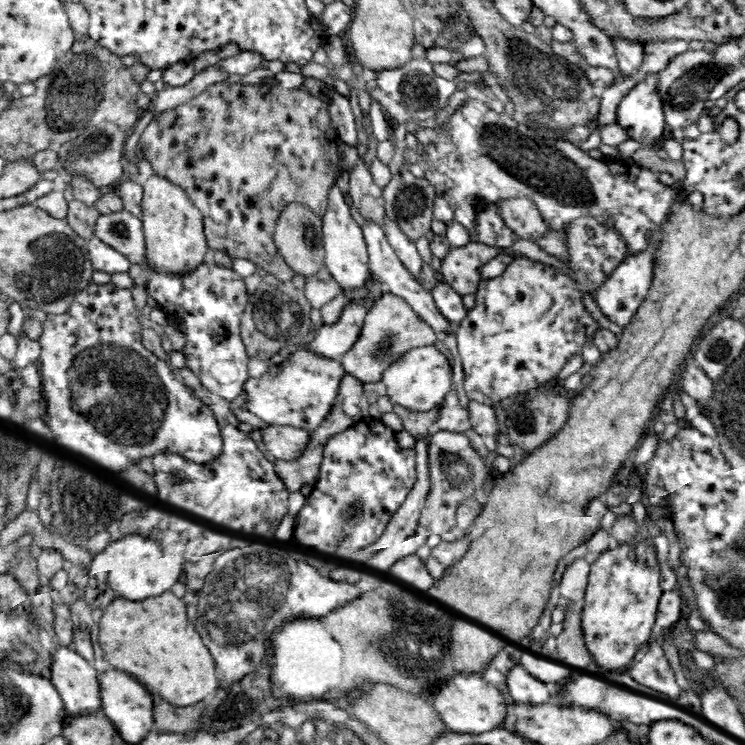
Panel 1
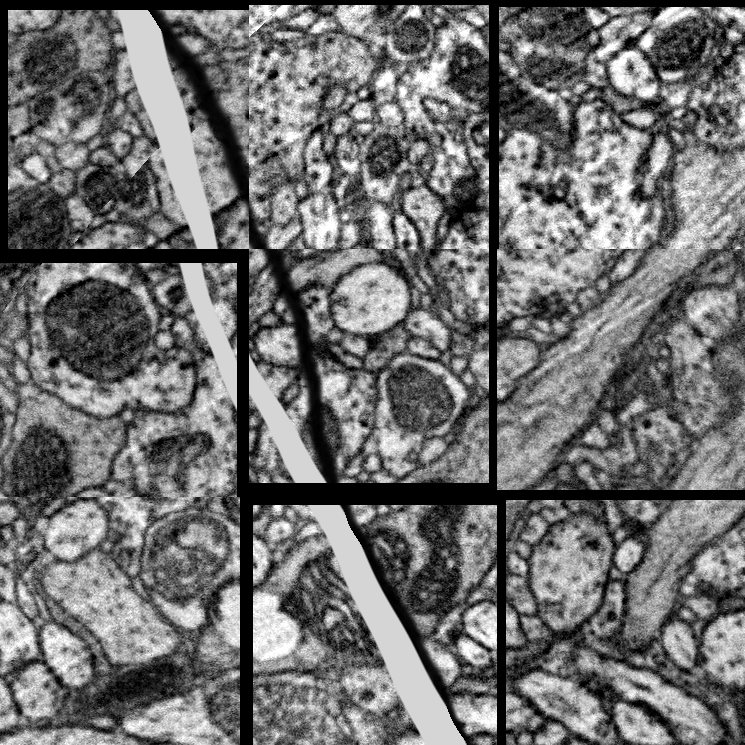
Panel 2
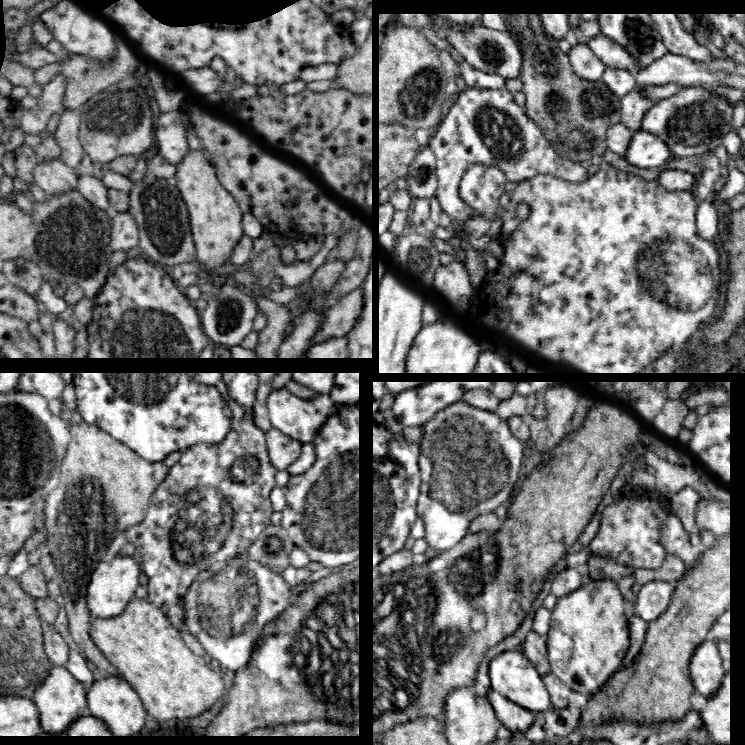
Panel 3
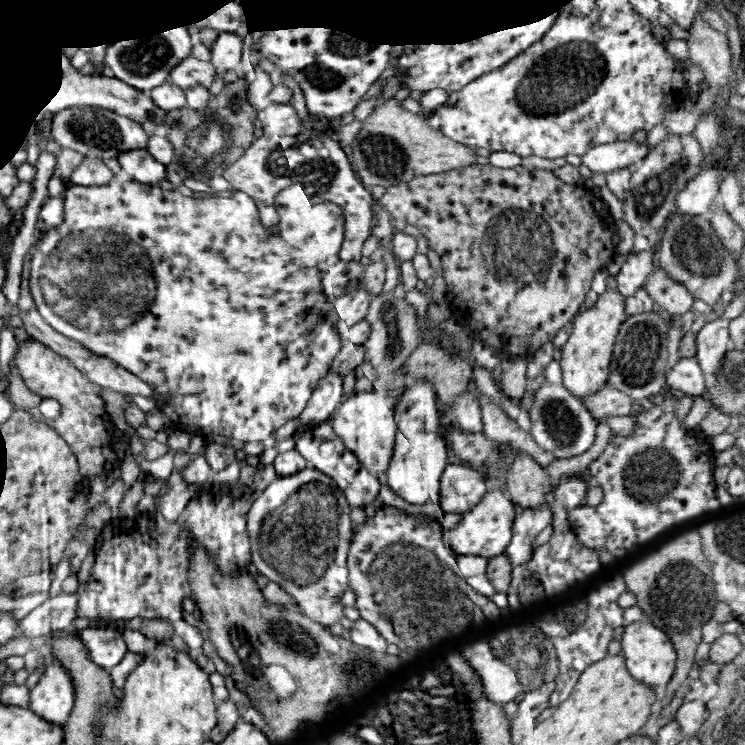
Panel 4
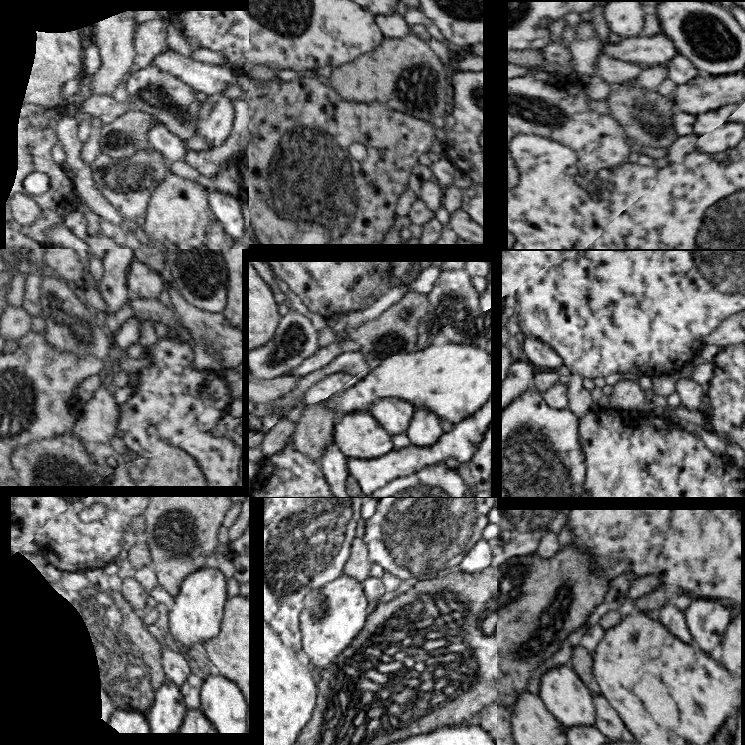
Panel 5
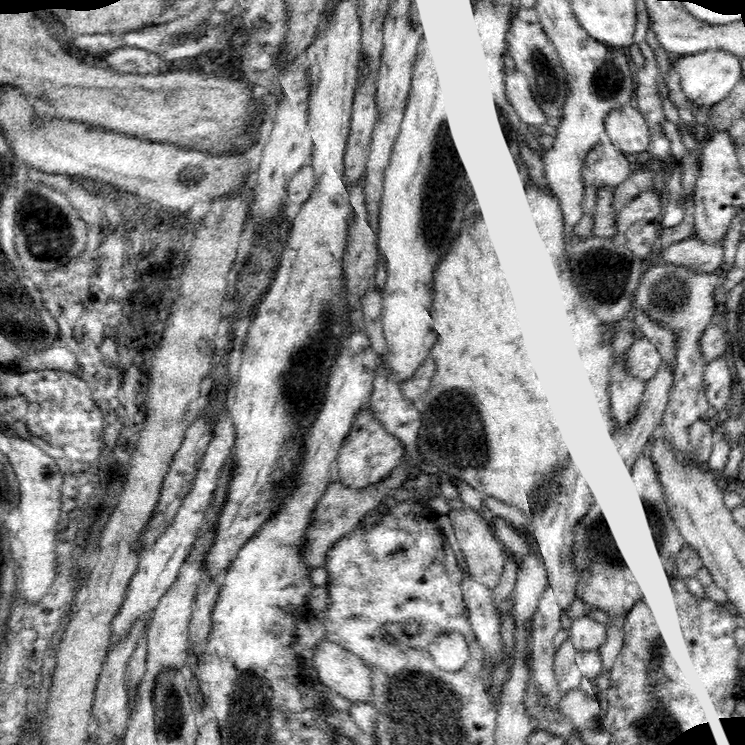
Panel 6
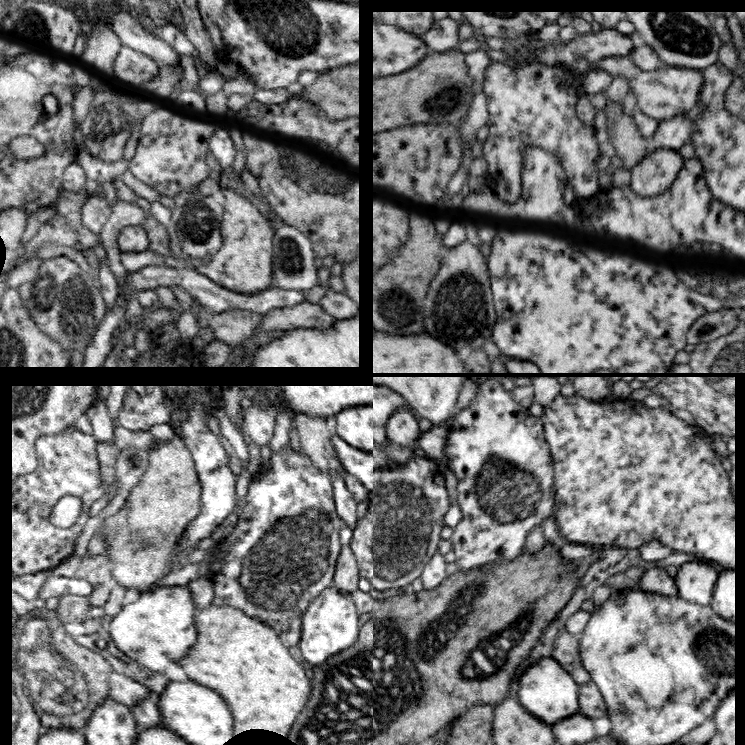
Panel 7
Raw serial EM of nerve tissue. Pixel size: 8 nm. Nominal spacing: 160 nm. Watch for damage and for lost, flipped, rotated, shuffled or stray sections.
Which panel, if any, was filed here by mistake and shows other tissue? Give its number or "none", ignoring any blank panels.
6

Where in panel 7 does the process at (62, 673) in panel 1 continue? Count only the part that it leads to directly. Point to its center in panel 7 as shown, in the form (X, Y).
(112, 731)

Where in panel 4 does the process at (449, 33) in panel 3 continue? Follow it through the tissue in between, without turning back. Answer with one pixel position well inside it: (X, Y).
(277, 121)

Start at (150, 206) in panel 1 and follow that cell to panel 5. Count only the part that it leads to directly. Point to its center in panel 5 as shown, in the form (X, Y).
(255, 318)

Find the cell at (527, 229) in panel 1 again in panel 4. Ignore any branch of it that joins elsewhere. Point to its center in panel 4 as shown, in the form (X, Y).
(210, 311)

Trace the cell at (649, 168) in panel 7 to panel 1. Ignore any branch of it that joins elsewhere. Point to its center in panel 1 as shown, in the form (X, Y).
(641, 113)

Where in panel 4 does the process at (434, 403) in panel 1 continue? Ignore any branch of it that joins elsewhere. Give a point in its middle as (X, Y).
(367, 425)

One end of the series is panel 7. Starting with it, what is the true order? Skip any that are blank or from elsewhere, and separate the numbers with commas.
7, 5, 4, 3, 2, 1

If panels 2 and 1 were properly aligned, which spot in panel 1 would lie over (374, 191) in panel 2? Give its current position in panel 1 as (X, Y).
(402, 251)

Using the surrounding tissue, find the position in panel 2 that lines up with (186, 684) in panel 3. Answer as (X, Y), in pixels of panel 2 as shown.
(146, 637)

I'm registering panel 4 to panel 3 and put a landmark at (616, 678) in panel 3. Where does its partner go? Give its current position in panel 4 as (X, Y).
(141, 725)

